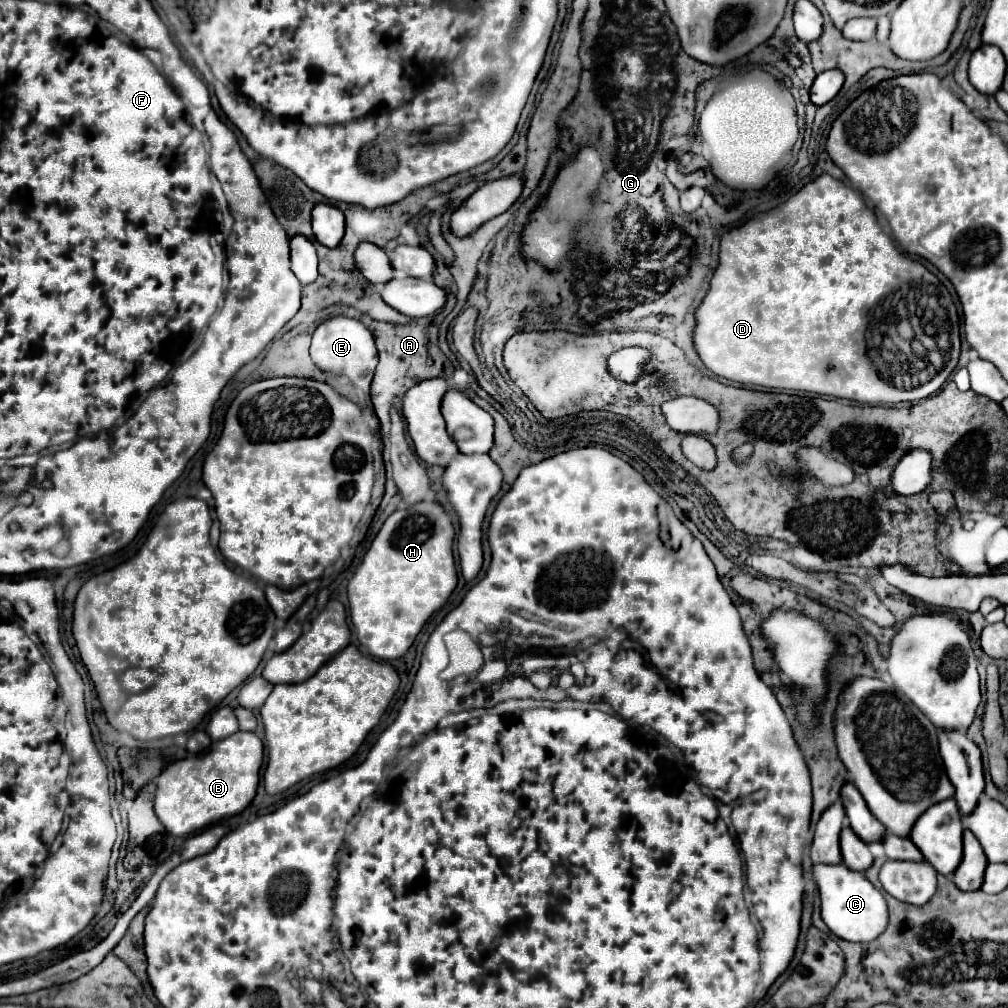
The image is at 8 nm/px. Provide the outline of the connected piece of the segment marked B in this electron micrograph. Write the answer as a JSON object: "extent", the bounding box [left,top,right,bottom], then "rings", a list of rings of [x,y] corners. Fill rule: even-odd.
{"extent":[155,732,263,836],"rings":[[[235,732],[225,740],[213,742],[207,752],[177,760],[159,774],[155,814],[175,836],[187,836],[225,818],[237,816],[257,794],[261,764],[263,742],[255,736],[255,732]]]}

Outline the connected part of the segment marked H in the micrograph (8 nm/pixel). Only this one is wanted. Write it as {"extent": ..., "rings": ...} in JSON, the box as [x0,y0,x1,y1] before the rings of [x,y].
{"extent":[347,502,457,660],"rings":[[[417,502],[413,506],[399,508],[399,512],[393,512],[385,520],[383,528],[379,530],[377,538],[373,540],[361,566],[357,568],[355,576],[349,580],[347,586],[351,622],[357,628],[359,642],[373,656],[383,660],[403,656],[413,644],[415,636],[421,632],[427,618],[447,602],[447,598],[457,586],[453,540],[455,540],[453,520],[439,502]]]}

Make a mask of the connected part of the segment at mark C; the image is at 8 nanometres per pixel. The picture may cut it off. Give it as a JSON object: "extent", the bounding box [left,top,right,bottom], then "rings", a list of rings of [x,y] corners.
{"extent":[813,864,887,942],"rings":[[[813,864],[813,878],[821,898],[821,918],[827,928],[849,942],[871,942],[887,928],[887,902],[883,894],[855,870],[839,864]]]}

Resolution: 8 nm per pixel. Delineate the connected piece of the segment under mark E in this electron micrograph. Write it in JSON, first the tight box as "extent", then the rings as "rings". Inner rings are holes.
{"extent":[311,316,377,404],"rings":[[[333,316],[321,322],[313,332],[311,358],[321,370],[337,374],[337,376],[347,376],[351,384],[357,386],[365,394],[365,400],[369,404],[367,394],[369,394],[369,384],[377,366],[377,348],[375,348],[373,334],[359,320],[347,318],[347,316]]]}

